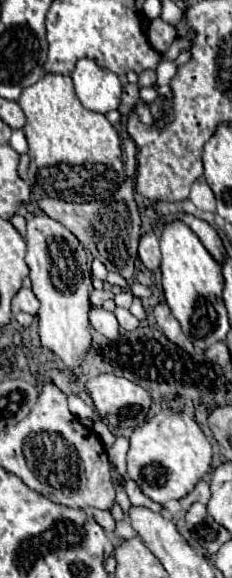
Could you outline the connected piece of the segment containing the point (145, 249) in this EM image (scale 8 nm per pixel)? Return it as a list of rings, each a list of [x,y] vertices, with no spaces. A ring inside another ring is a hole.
[[[146,230],[142,236],[140,236],[140,248],[138,248],[138,254],[140,254],[140,260],[142,264],[154,272],[158,270],[160,266],[160,244],[158,244],[158,238],[152,230]]]

